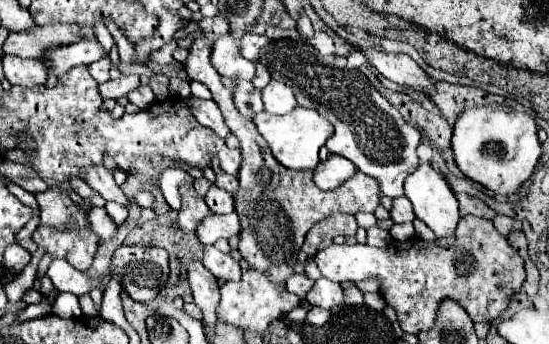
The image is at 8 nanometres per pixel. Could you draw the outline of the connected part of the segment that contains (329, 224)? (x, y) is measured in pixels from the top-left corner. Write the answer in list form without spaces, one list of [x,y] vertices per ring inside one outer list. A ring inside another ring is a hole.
[[[332,214],[330,218],[324,218],[322,222],[314,224],[310,232],[306,234],[306,242],[298,254],[300,262],[310,262],[316,256],[316,248],[322,240],[334,238],[334,236],[354,236],[358,230],[356,218],[350,214]]]

